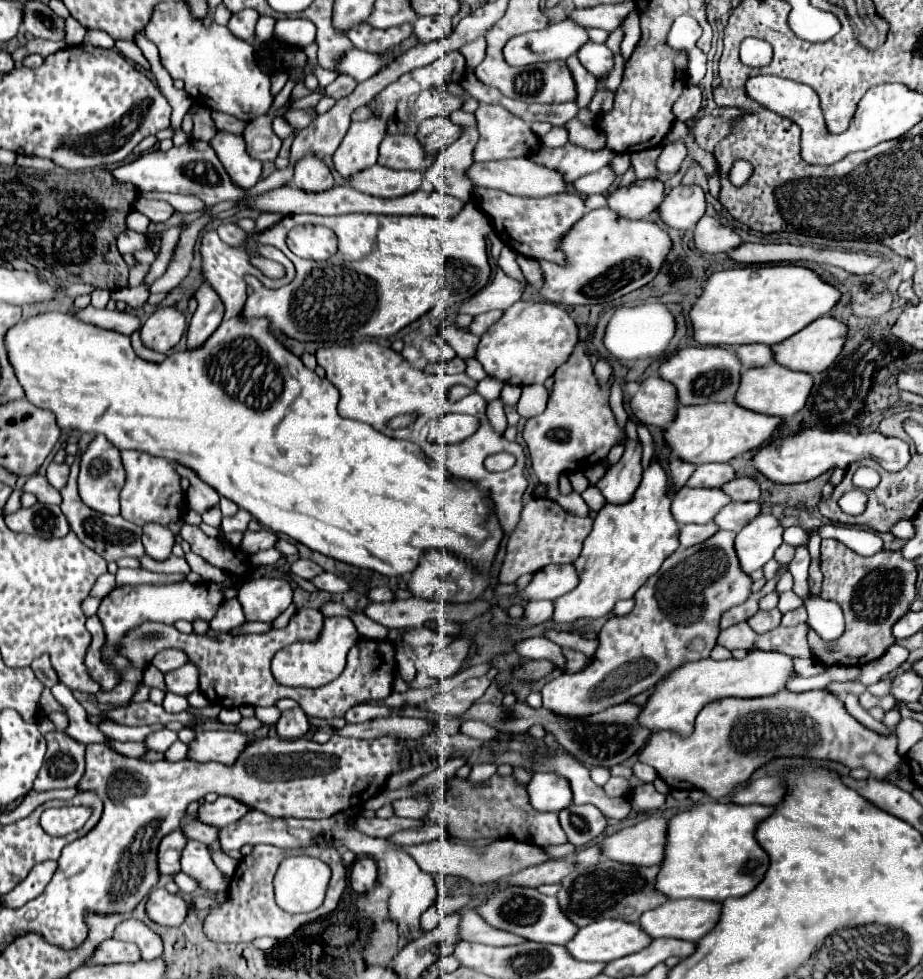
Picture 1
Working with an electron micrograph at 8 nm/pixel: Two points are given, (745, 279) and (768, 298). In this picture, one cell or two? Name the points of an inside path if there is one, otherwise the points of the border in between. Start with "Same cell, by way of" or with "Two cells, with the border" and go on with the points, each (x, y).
Same cell, by way of (752, 286)

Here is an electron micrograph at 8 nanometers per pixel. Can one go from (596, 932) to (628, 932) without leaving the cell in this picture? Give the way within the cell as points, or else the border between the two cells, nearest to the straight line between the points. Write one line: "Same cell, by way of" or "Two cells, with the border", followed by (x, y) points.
Same cell, by way of (599, 940)

